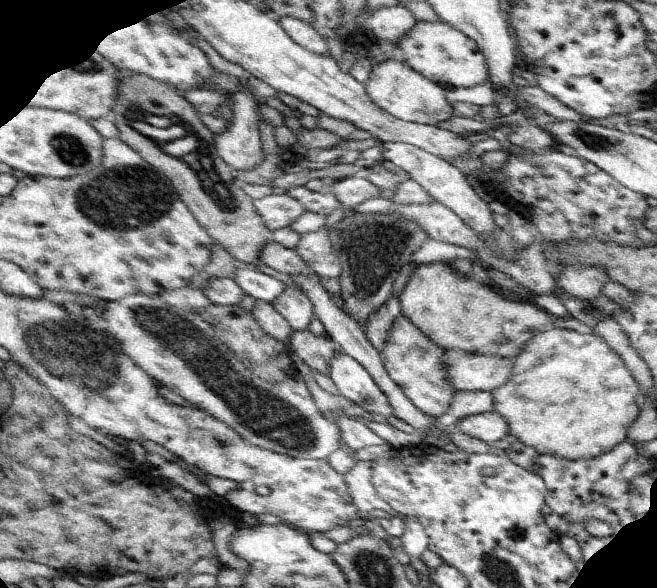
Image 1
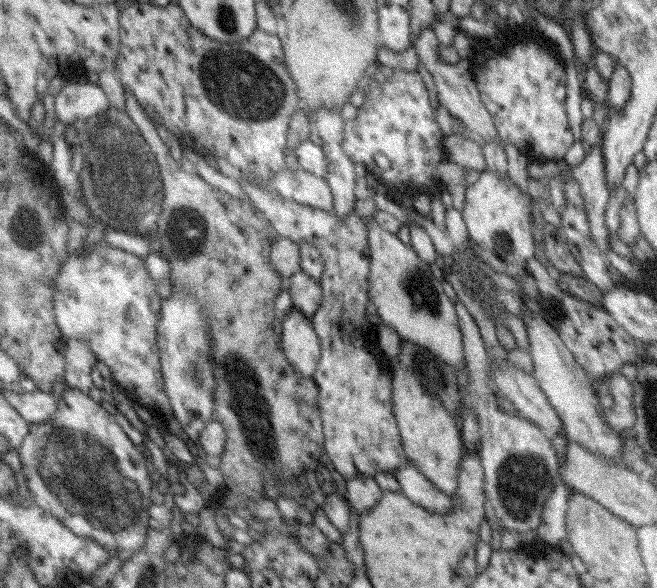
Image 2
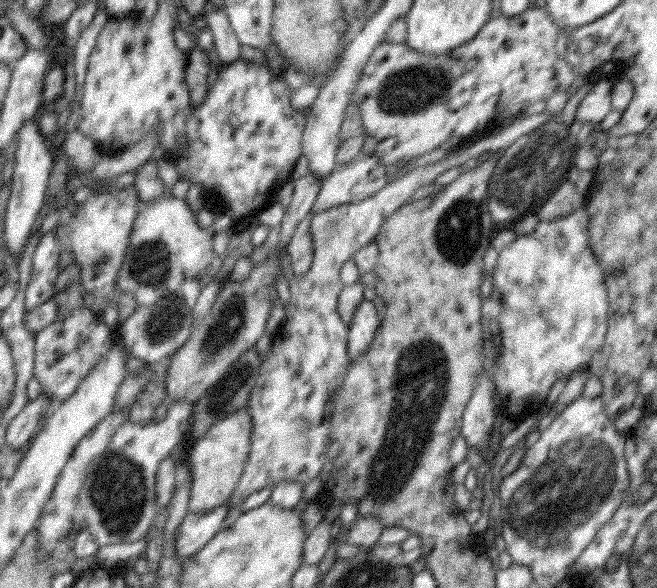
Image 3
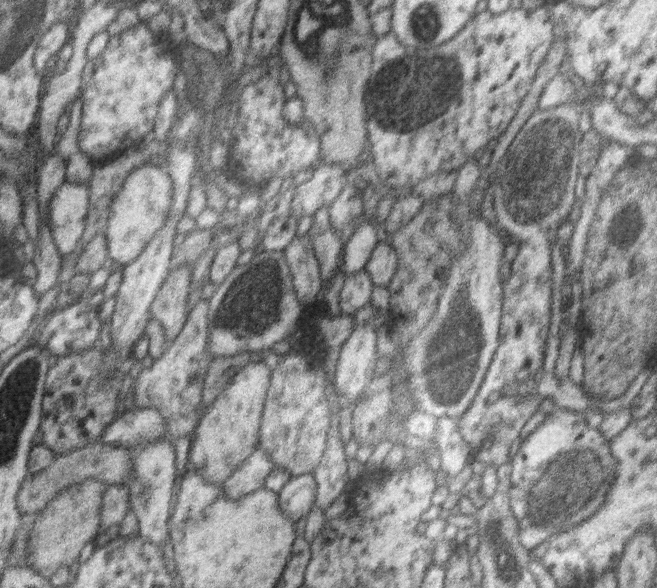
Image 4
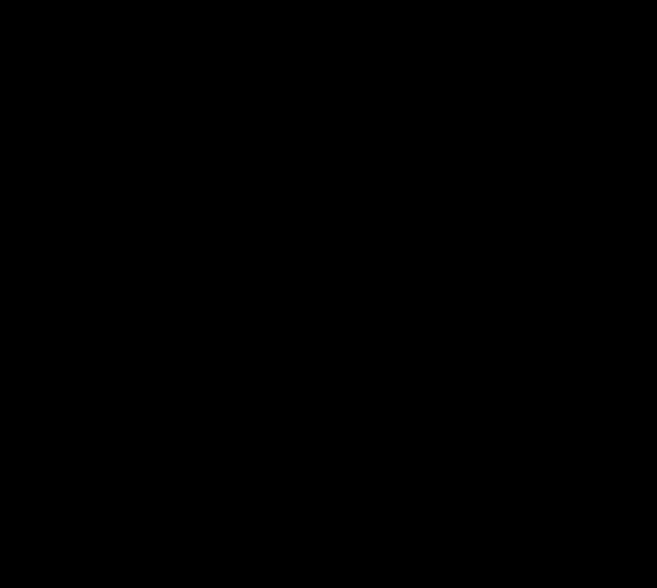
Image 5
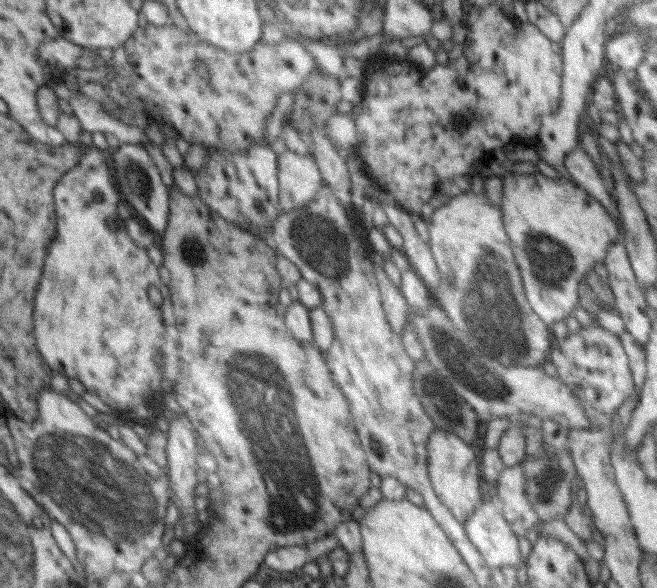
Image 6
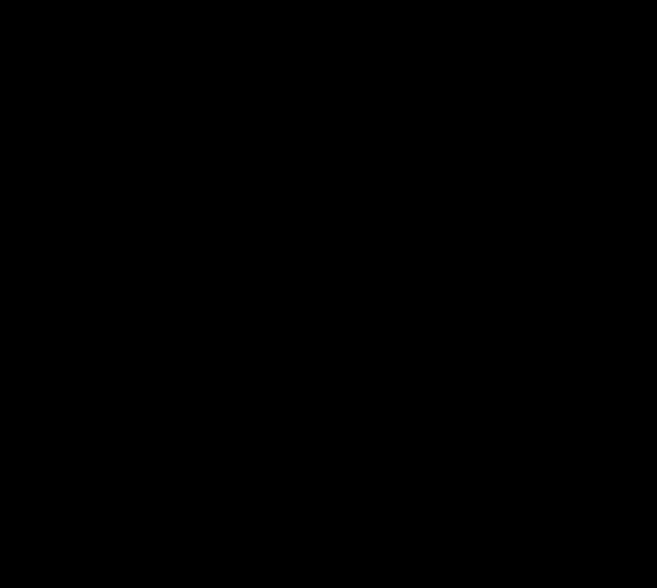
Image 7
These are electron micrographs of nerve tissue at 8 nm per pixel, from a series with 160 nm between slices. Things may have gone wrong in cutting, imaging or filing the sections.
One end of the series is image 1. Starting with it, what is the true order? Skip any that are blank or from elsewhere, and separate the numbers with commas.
1, 4, 2, 3, 6

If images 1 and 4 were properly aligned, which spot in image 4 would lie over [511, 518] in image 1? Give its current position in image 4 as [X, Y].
[348, 583]

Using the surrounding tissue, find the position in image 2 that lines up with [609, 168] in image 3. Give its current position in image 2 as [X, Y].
[45, 172]

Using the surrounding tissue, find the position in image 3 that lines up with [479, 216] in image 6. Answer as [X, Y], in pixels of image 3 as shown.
[169, 228]

